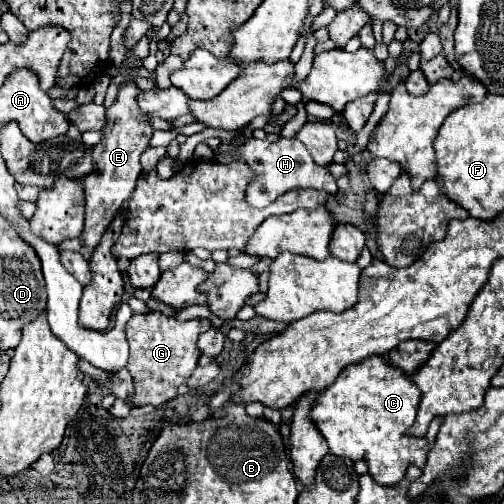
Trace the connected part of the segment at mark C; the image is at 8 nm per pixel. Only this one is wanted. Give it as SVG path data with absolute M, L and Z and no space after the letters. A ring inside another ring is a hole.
M371 356L359 364L349 364L329 388L317 394L319 404L317 402L313 404L311 420L327 440L331 454L349 458L349 460L365 460L369 466L369 474L377 484L393 486L403 480L409 464L423 468L427 460L425 450L421 450L421 438L405 436L407 428L415 420L419 398L421 398L421 392L417 390L417 386L413 386L413 380L407 374L401 374L397 368L389 366L385 358Z

